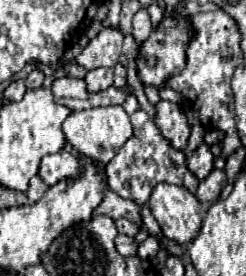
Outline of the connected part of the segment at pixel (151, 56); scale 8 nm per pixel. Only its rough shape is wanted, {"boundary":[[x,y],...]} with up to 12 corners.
{"boundary":[[162,19],[138,53],[138,79],[160,87],[186,65],[188,19]]}

